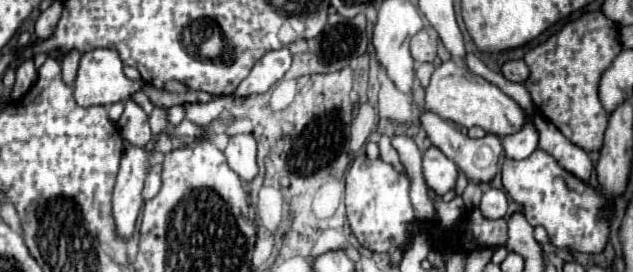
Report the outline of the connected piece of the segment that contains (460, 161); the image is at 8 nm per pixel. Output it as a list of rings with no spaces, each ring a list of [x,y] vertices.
[[[423,113],[421,115],[421,127],[425,129],[429,141],[439,147],[451,161],[455,161],[459,165],[459,169],[467,175],[469,181],[481,185],[481,183],[491,183],[493,177],[499,171],[499,157],[503,153],[499,137],[497,135],[485,135],[483,139],[471,139],[467,137],[463,131],[459,131],[455,127],[455,123],[445,121],[441,117],[437,117],[435,113]]]

